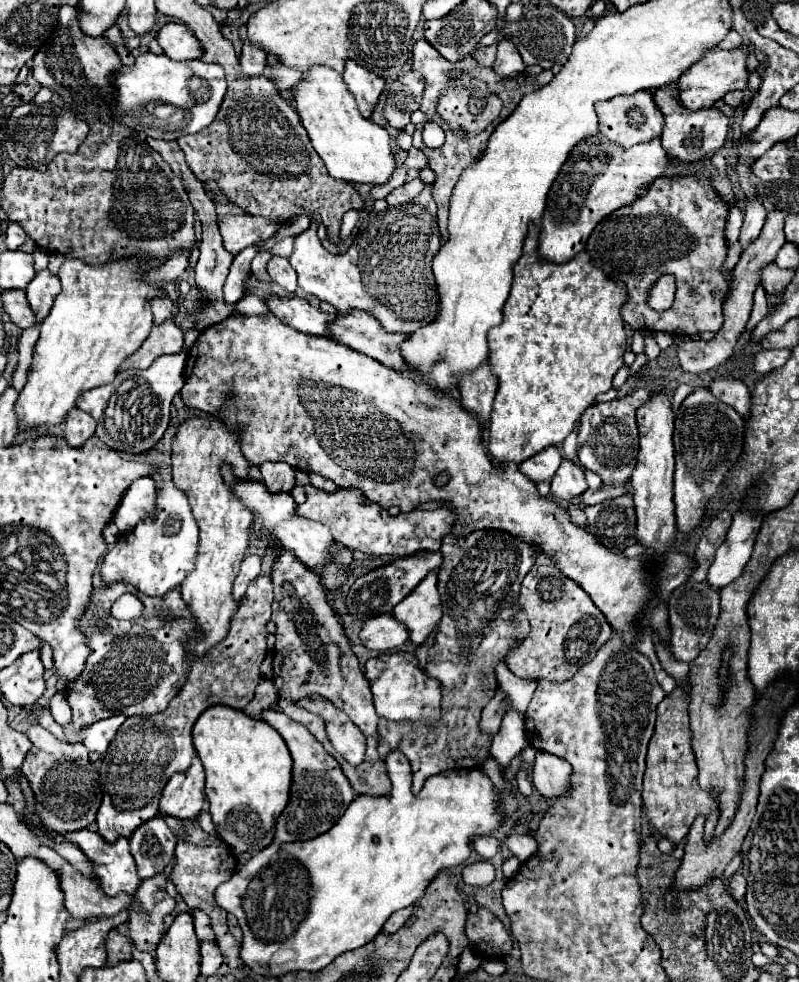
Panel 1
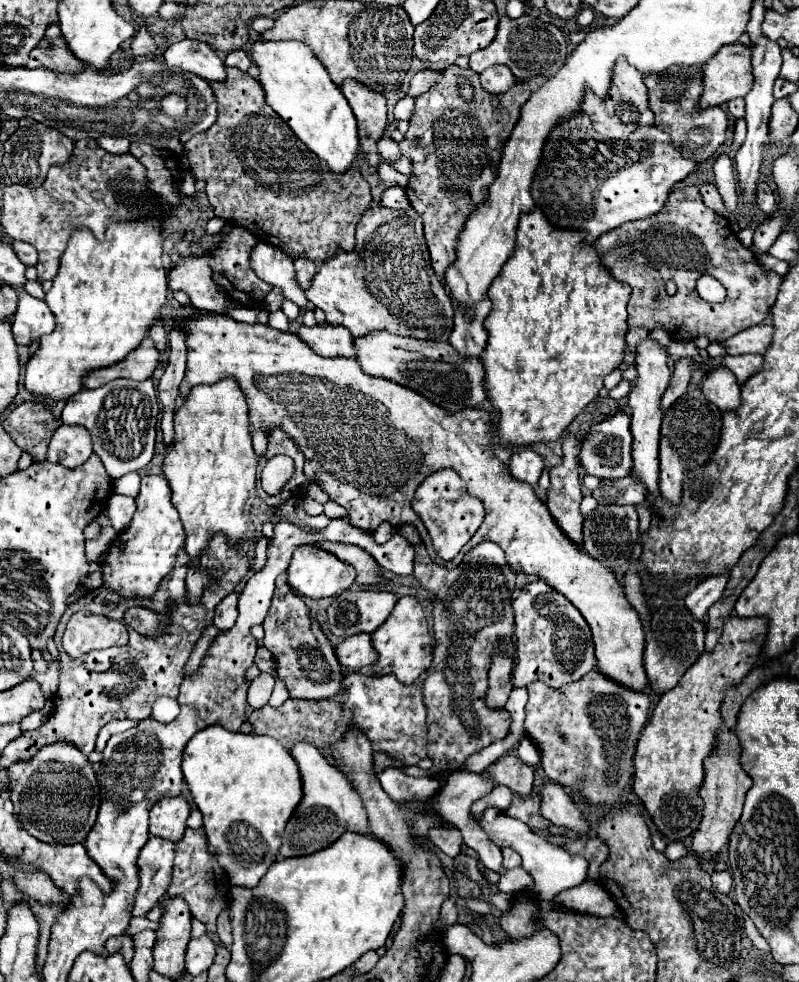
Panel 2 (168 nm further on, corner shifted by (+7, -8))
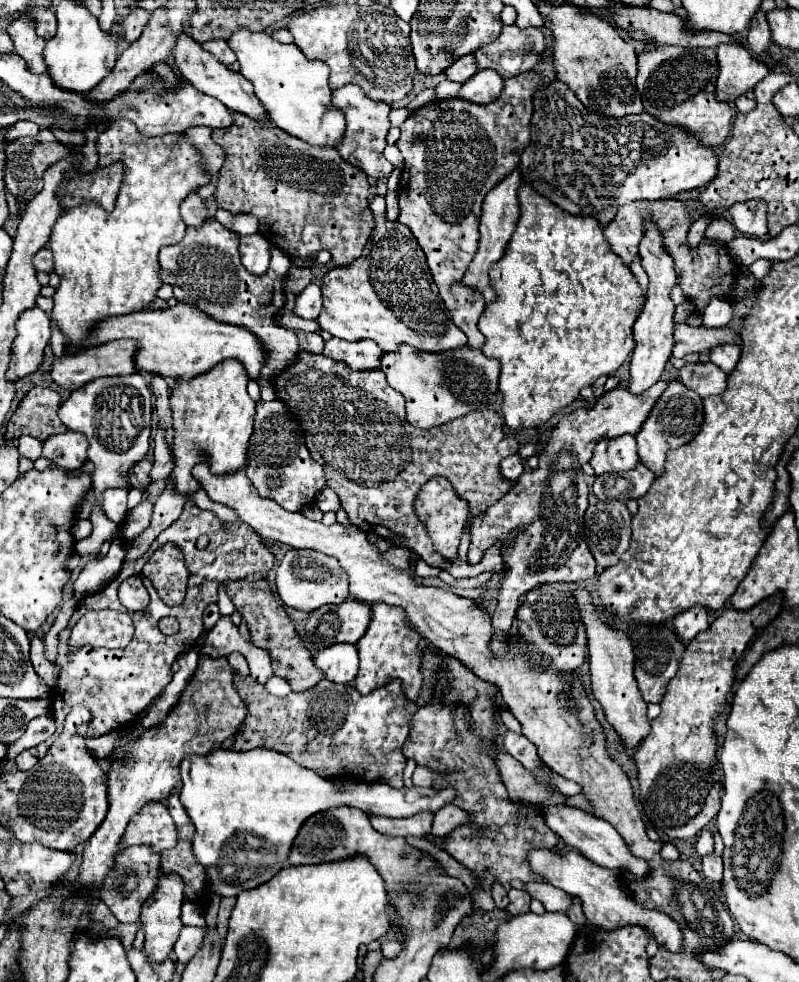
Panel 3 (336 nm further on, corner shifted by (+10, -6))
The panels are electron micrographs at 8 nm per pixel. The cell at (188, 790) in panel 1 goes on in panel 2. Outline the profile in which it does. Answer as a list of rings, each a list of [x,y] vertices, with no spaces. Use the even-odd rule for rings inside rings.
[[[164,797],[150,811],[150,833],[178,841],[186,829],[190,803],[186,797]]]

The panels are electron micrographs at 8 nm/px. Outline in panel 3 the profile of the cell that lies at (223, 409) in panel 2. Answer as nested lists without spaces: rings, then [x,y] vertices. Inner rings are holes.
[[[221,361],[217,369],[209,373],[201,373],[201,377],[193,377],[193,381],[175,381],[171,387],[171,409],[173,409],[173,427],[175,427],[175,487],[181,495],[193,493],[199,489],[199,483],[193,479],[191,469],[195,463],[203,461],[203,453],[207,453],[207,461],[213,473],[233,473],[247,469],[247,449],[249,437],[253,433],[253,417],[255,417],[255,401],[247,393],[249,377],[241,361]]]

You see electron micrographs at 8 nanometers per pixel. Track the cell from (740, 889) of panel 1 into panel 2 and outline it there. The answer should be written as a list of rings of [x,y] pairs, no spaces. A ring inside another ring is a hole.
[[[716,871],[716,873],[712,875],[712,883],[714,883],[714,889],[716,889],[716,891],[720,891],[720,893],[730,893],[734,881],[732,881],[732,877],[730,877],[728,871]]]

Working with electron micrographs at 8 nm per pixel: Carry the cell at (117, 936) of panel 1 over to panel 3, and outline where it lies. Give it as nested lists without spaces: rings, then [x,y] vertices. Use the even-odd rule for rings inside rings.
[[[119,923],[115,929],[109,929],[107,935],[115,935],[123,943],[123,947],[129,949],[131,943],[133,943],[133,939],[135,939],[135,933],[137,931],[139,931],[137,925],[123,925],[123,923]]]

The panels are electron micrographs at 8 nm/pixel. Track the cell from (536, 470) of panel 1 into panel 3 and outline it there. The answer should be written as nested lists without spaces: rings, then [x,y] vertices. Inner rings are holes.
[[[511,455],[511,457],[505,457],[505,461],[501,461],[499,469],[501,469],[501,477],[509,481],[517,481],[519,475],[523,473],[523,461],[519,455]]]

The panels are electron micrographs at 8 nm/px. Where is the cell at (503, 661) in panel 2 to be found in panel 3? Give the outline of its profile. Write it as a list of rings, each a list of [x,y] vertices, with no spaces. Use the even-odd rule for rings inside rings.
[[[657,381],[645,393],[633,397],[625,385],[603,393],[593,409],[575,409],[567,413],[551,431],[547,445],[539,453],[537,469],[525,471],[519,481],[487,511],[471,519],[471,545],[469,563],[481,561],[483,553],[497,541],[503,543],[503,575],[497,595],[497,609],[491,615],[495,639],[493,653],[505,653],[505,635],[513,627],[519,597],[545,583],[579,583],[597,573],[597,563],[585,543],[583,513],[587,509],[589,487],[581,471],[593,455],[593,449],[603,439],[615,439],[625,433],[637,433],[653,409],[659,395],[665,391],[667,381]]]

